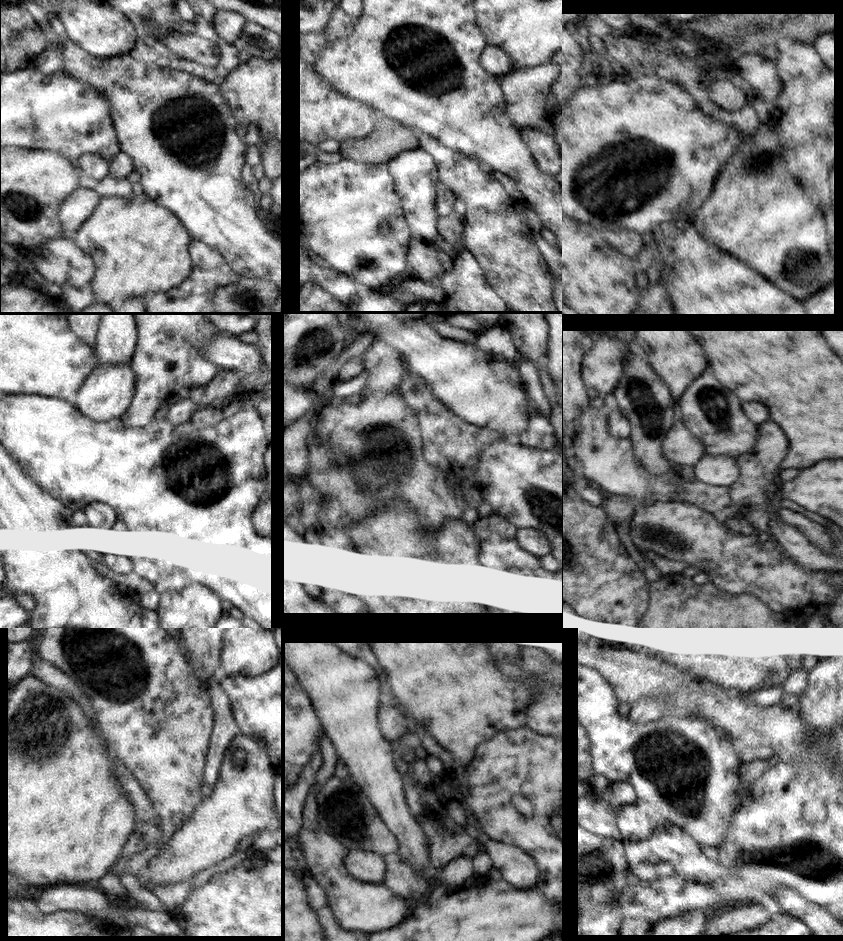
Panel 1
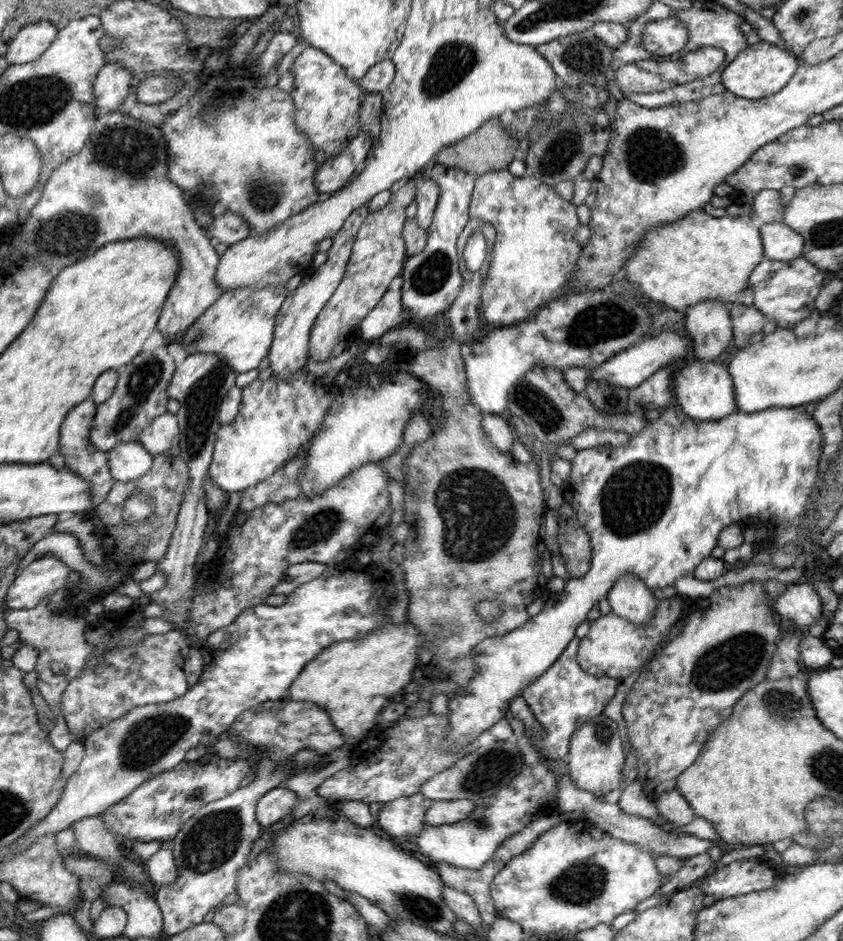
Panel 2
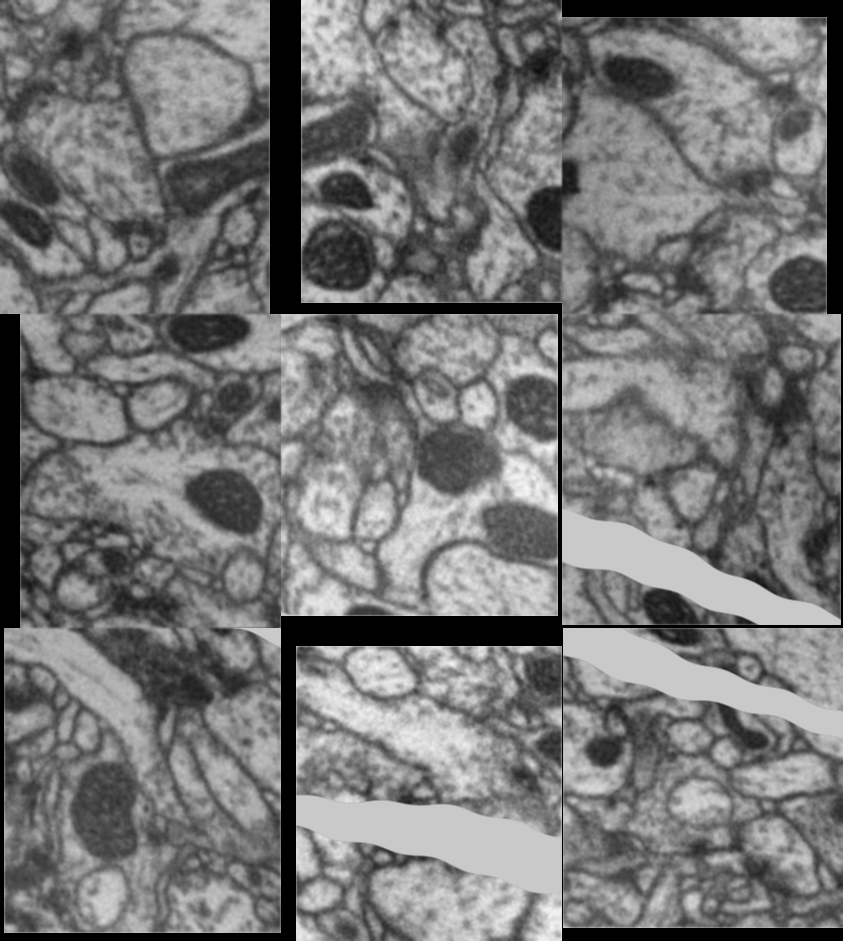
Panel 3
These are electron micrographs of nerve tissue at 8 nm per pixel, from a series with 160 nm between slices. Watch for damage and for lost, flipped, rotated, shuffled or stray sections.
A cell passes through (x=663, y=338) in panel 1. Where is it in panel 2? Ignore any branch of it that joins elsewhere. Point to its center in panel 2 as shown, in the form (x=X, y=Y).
(x=116, y=189)

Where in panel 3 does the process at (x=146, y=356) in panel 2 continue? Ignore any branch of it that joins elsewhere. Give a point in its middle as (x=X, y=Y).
(x=727, y=718)

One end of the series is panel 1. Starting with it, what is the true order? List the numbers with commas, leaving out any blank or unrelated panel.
1, 2, 3

